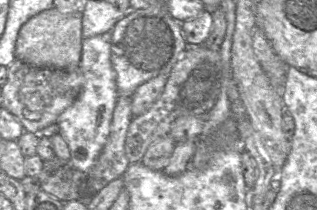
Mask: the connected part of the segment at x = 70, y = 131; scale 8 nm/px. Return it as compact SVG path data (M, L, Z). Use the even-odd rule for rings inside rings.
M111 32L82 40L80 70L82 90L75 102L59 115L56 124L69 147L71 167L88 174L107 142L119 97L116 72L111 62Z

